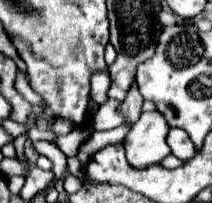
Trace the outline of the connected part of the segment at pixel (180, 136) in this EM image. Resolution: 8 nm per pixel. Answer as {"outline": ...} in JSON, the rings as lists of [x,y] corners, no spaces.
{"outline":[[[170,129],[170,133],[168,133],[168,145],[170,145],[172,153],[178,159],[182,159],[182,161],[190,161],[196,155],[194,143],[190,141],[188,133],[182,131],[182,129]]]}

